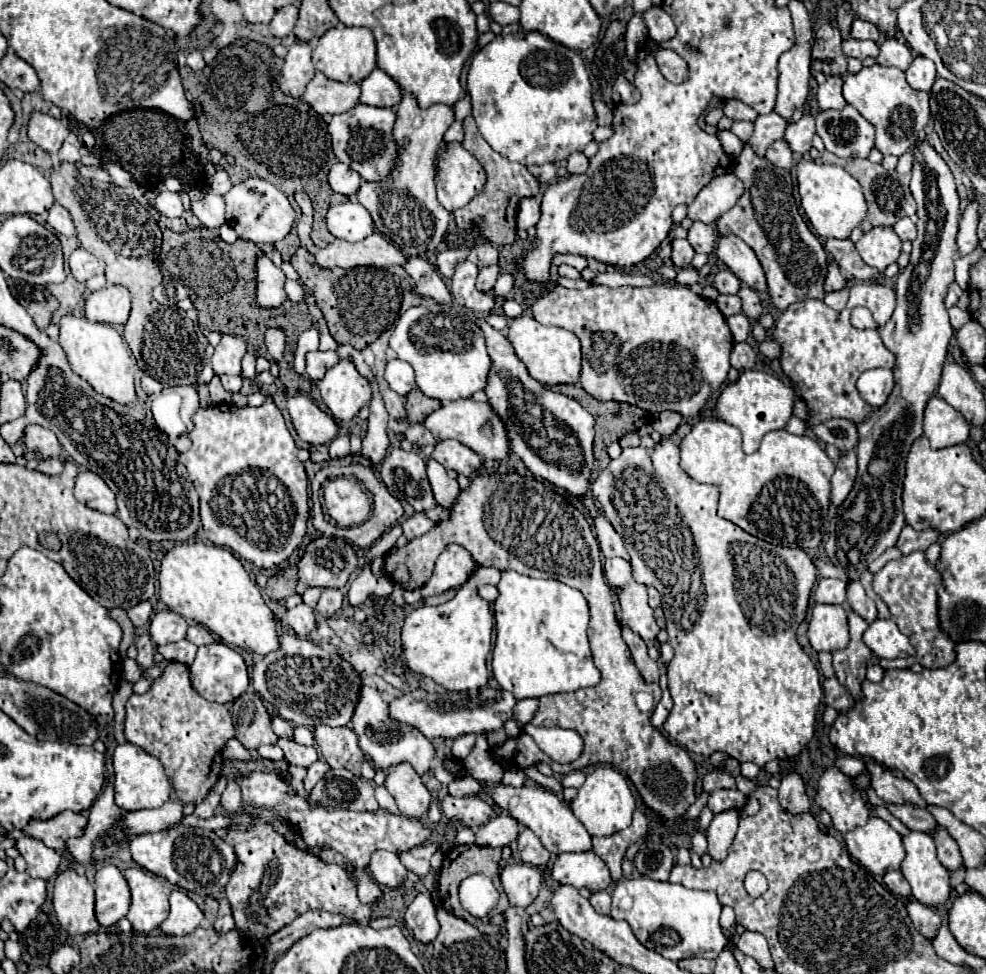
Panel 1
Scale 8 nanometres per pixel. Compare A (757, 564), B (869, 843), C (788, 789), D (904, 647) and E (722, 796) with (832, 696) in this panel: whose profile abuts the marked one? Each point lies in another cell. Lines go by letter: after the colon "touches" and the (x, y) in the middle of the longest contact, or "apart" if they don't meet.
A: touches (822, 689)
B: apart
C: apart
D: apart
E: apart

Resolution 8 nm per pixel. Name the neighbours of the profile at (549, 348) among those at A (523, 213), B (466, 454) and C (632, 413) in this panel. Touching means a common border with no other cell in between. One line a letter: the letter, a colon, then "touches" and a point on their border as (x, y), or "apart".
A: apart
B: apart
C: touches (562, 383)

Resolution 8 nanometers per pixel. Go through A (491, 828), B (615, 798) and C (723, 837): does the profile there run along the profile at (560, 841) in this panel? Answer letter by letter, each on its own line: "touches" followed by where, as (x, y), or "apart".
A: touches (512, 817)
B: touches (578, 820)
C: apart

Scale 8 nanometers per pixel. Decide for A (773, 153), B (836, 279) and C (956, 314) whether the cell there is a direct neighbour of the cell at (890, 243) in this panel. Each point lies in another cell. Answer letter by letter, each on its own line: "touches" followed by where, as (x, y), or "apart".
A: apart
B: apart
C: apart

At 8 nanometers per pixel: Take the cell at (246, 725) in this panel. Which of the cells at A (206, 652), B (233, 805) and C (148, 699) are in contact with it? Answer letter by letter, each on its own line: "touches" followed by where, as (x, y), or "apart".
A: touches (239, 695)
B: apart
C: touches (232, 720)

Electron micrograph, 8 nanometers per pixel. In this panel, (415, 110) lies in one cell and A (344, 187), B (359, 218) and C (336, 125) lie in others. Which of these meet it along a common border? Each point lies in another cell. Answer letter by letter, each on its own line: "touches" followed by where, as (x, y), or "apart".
A: touches (358, 189)
B: touches (367, 210)
C: touches (398, 151)

